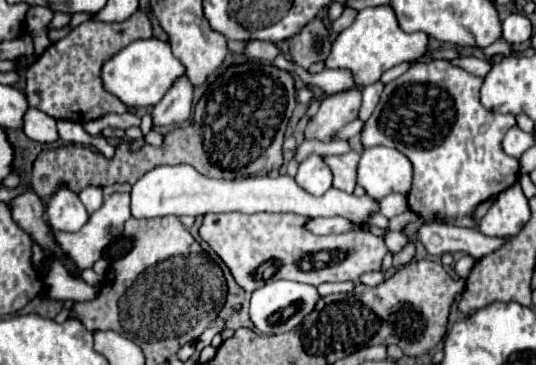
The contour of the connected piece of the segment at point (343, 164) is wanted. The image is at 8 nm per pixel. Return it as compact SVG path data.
M349 151L345 155L333 155L333 157L323 157L325 163L333 171L333 187L353 193L357 185L357 163L359 163L359 153Z

